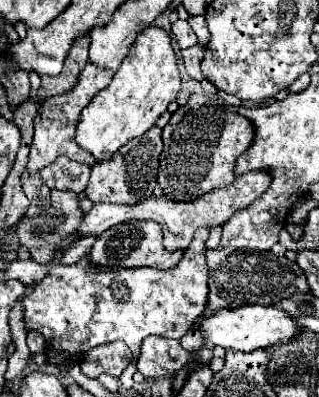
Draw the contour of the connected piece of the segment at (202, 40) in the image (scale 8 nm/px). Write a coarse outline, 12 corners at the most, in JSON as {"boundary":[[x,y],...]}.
{"boundary":[[195,16],[191,26],[199,36],[199,44],[207,44],[207,26],[203,16]]}

